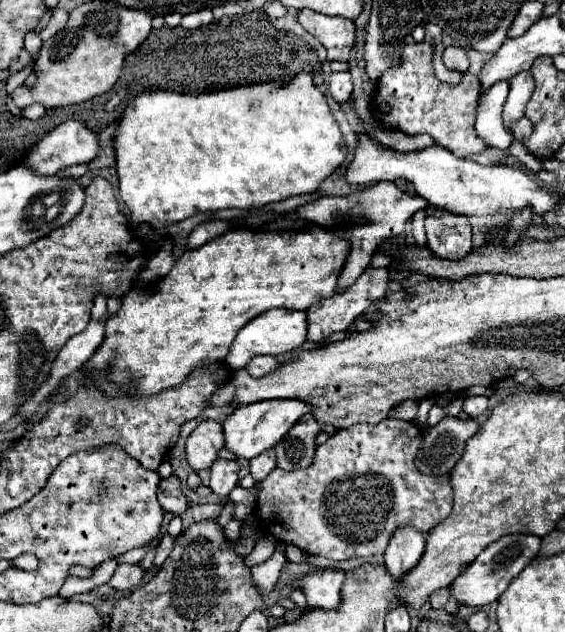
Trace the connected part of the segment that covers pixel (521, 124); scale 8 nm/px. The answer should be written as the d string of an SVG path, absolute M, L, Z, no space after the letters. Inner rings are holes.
M524 116L511 124L514 137L518 141L525 141L533 131L531 122Z

